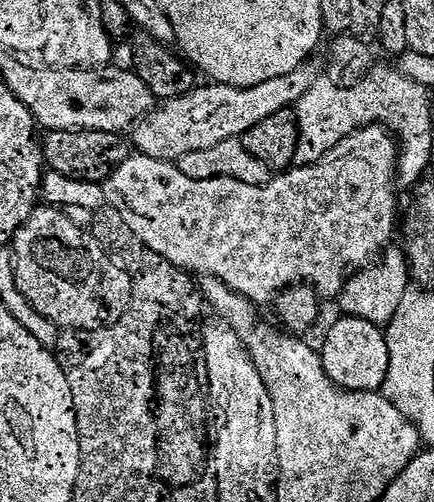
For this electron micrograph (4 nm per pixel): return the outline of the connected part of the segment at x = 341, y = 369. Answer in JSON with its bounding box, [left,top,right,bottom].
[322,316,390,392]

